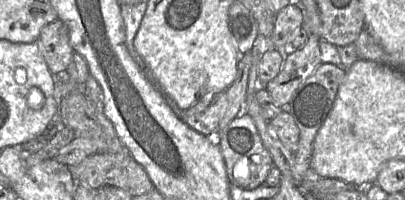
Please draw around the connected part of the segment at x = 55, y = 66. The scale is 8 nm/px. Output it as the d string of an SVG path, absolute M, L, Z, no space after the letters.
M59 18L41 30L36 41L41 54L53 75L66 71L74 50L70 45L68 28Z

